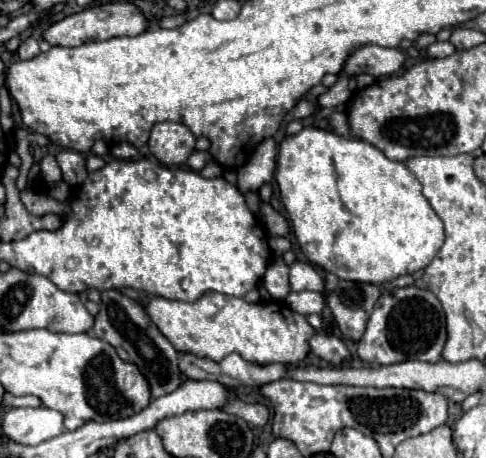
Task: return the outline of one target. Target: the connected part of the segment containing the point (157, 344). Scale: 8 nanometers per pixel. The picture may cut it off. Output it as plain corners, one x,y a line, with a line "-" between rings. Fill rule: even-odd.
102,290
102,304
100,304
100,312
96,314
96,324
92,328
92,334
112,344
114,348
124,348
128,352
130,360
138,366
140,374
146,378
152,398
170,394
182,384
180,368
178,368
178,352
162,336
156,324
148,318
146,310
136,300
124,296
120,290

